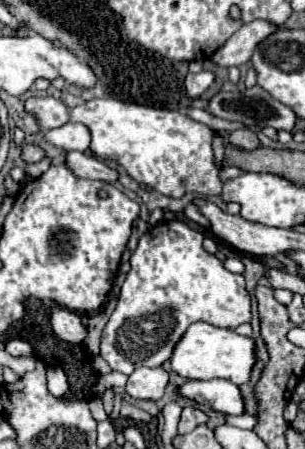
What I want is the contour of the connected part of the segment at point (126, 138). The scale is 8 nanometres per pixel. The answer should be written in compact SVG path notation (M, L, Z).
M92 98L70 108L70 120L88 126L92 134L90 150L94 156L118 162L138 184L146 184L170 198L182 198L184 194L222 194L222 182L210 146L214 132L178 110L148 108L116 98Z

